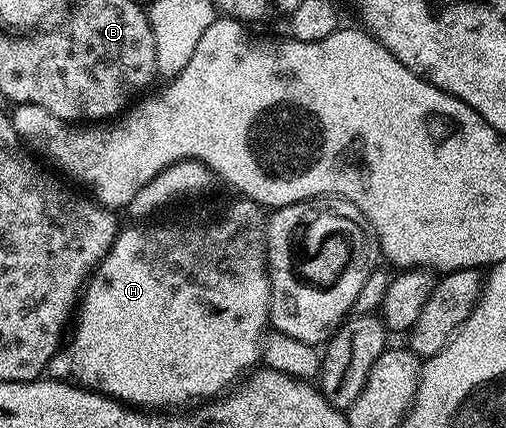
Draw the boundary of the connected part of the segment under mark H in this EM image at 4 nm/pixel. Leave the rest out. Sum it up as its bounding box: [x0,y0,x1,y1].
[48,196,270,412]

